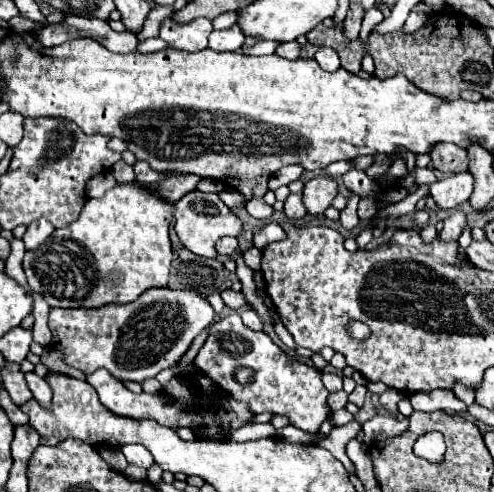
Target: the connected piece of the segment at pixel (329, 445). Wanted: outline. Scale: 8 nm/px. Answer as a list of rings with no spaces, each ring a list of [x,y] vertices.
[[[350,421],[350,423],[344,425],[344,427],[334,427],[334,429],[328,433],[328,437],[324,437],[324,439],[318,441],[318,445],[324,447],[324,449],[328,449],[328,451],[346,467],[346,471],[348,471],[350,475],[354,475],[356,469],[354,469],[354,463],[348,459],[348,455],[346,455],[346,451],[344,451],[344,445],[346,445],[352,437],[356,437],[360,429],[362,429],[362,427],[360,427],[356,421]]]

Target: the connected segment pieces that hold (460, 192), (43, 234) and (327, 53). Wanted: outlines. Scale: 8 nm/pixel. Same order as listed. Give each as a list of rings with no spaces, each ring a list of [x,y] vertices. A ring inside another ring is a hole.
[[[458,173],[458,175],[446,177],[444,181],[432,183],[430,195],[438,205],[438,209],[450,211],[456,205],[468,201],[472,189],[474,189],[474,179],[470,177],[470,173]]]
[[[38,219],[34,223],[28,225],[22,241],[26,245],[26,249],[36,249],[38,245],[42,245],[42,241],[46,241],[46,237],[54,231],[54,225],[46,219]]]
[[[322,47],[316,51],[314,59],[318,61],[318,65],[324,69],[324,71],[336,71],[340,67],[340,59],[338,59],[338,53],[334,53],[334,49],[330,47]]]

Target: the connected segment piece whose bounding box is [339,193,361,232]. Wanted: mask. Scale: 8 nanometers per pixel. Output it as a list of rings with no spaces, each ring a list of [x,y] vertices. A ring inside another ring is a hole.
[[[353,193],[352,196],[353,197],[348,198],[346,207],[340,212],[339,219],[342,226],[350,232],[360,221],[357,214],[357,208],[361,197],[358,197],[359,195],[355,193]]]

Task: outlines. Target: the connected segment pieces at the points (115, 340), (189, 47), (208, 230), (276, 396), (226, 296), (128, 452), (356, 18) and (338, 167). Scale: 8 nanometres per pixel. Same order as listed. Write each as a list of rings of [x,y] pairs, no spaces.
[[[148,289],[146,293],[142,293],[142,297],[138,297],[138,299],[132,301],[132,303],[126,303],[126,305],[106,305],[106,307],[102,307],[102,309],[50,309],[50,315],[48,315],[48,327],[50,327],[50,331],[52,331],[50,349],[60,351],[60,353],[62,353],[62,361],[64,361],[66,365],[74,367],[74,369],[80,369],[84,375],[90,375],[90,373],[94,373],[96,369],[106,367],[106,369],[108,369],[116,379],[120,379],[120,381],[138,381],[138,383],[142,383],[142,381],[148,379],[148,377],[156,377],[162,369],[174,367],[174,365],[180,361],[180,357],[188,351],[188,347],[190,347],[190,343],[194,341],[194,337],[200,335],[202,329],[212,323],[212,319],[214,319],[214,309],[208,305],[208,301],[206,301],[204,297],[200,297],[200,295],[194,293],[194,291]]]
[[[166,17],[160,23],[158,37],[170,43],[170,47],[184,51],[200,51],[208,45],[208,35],[212,33],[212,21],[198,17],[190,23],[176,23],[172,17]]]
[[[192,191],[186,193],[180,201],[174,203],[174,217],[176,217],[176,235],[182,241],[182,245],[200,255],[200,257],[216,257],[216,241],[222,239],[224,235],[232,235],[236,237],[242,229],[242,221],[218,199],[216,193],[200,193],[200,191]]]
[[[230,313],[210,327],[210,335],[194,363],[234,399],[246,401],[254,413],[270,411],[286,415],[294,427],[308,433],[316,433],[330,417],[330,407],[326,403],[328,391],[322,385],[322,373],[316,367],[292,361],[292,357],[286,355],[264,331],[248,329],[238,313]]]
[[[226,289],[226,291],[222,291],[220,295],[222,295],[222,299],[224,299],[224,303],[226,303],[228,309],[238,311],[238,309],[242,309],[242,307],[246,305],[244,295],[242,295],[242,293],[236,293],[236,291],[232,291],[232,289]]]
[[[122,445],[120,449],[122,449],[126,461],[132,463],[132,465],[148,469],[154,463],[154,459],[150,457],[150,451],[146,447],[142,447],[142,445]]]
[[[350,3],[350,11],[344,19],[344,33],[348,39],[358,39],[362,17],[364,17],[364,7],[358,3]]]
[[[341,160],[328,165],[326,168],[324,168],[324,171],[328,175],[334,178],[338,178],[344,175],[352,167],[353,167],[353,162],[351,160]]]

